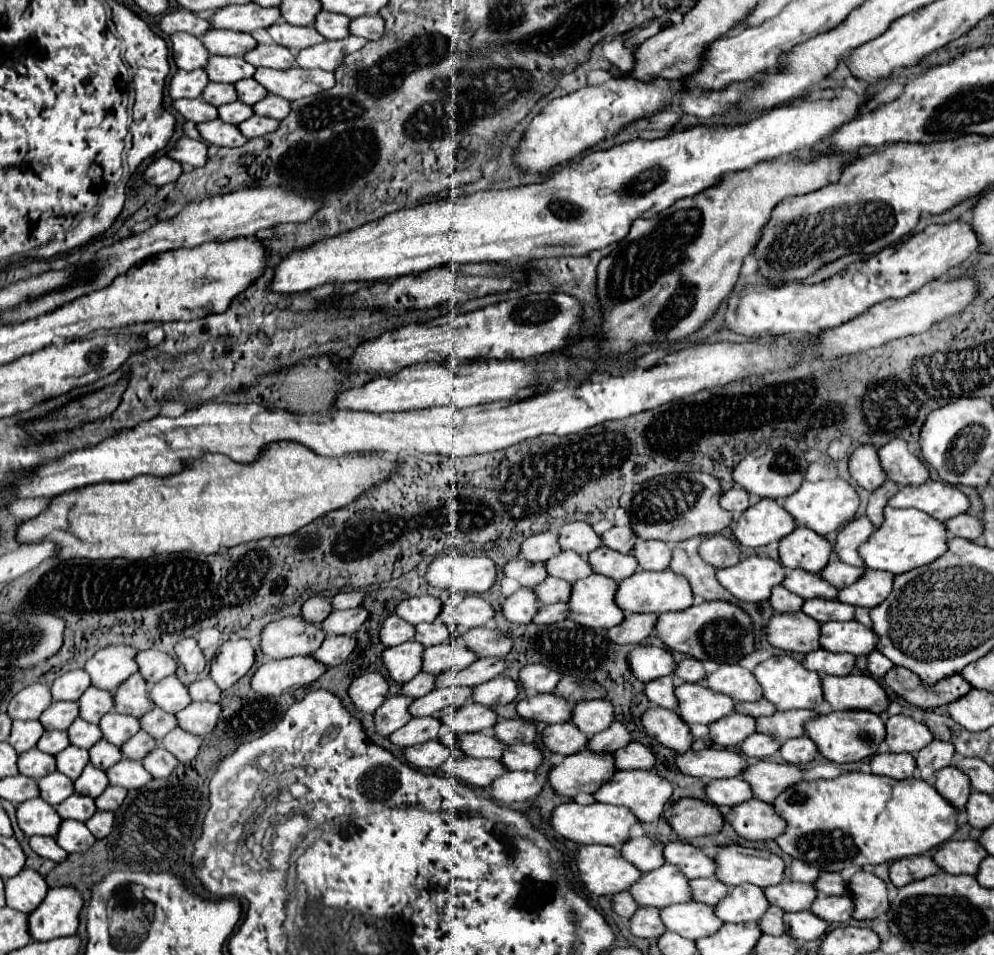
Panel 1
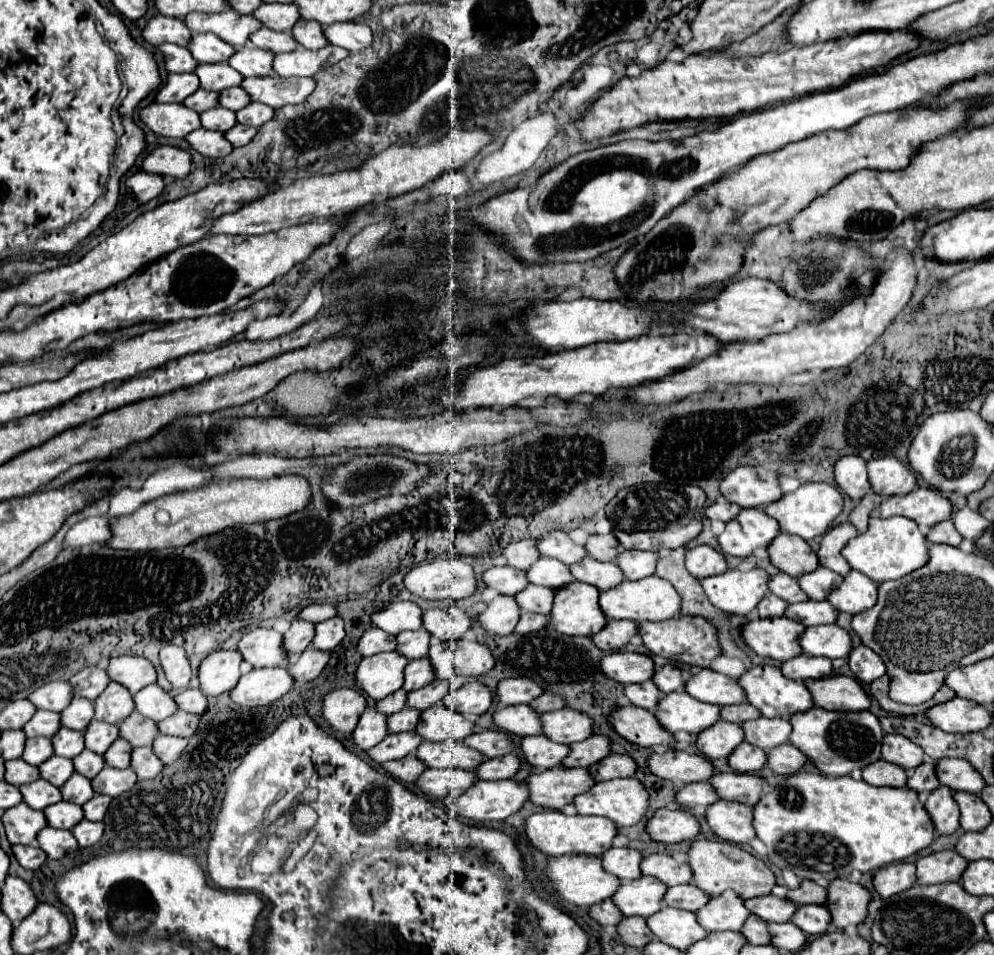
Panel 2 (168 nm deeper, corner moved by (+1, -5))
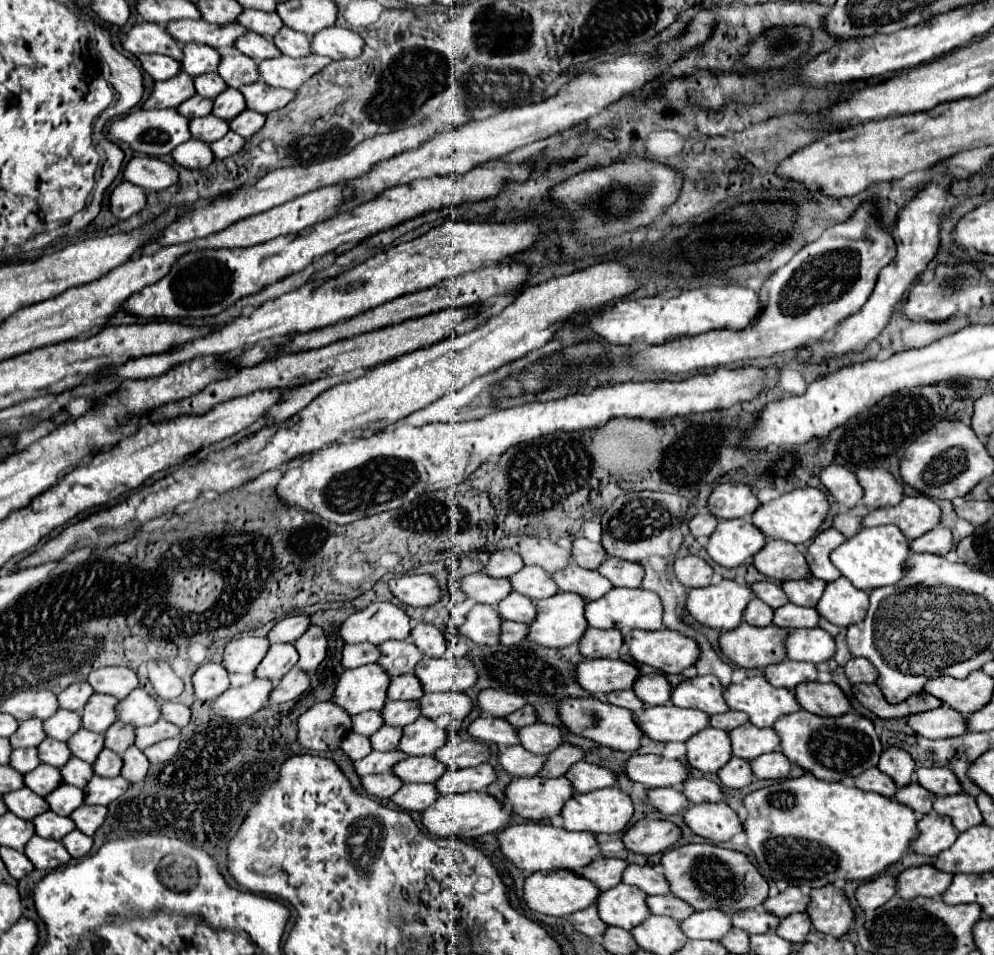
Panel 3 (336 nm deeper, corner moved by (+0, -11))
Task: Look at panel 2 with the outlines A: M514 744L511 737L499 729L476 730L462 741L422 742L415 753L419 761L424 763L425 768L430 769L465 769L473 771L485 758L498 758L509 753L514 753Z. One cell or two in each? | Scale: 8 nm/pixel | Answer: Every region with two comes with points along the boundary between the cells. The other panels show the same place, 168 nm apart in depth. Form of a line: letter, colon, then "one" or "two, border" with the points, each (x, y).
A: two, border (462, 741), (465, 746), (479, 751), (485, 757)

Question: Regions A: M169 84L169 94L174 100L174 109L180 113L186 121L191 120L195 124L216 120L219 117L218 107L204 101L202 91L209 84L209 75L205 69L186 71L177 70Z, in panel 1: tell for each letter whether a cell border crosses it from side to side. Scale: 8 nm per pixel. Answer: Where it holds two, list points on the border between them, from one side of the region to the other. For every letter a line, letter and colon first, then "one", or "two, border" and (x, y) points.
A: two, border (201, 97), (182, 97), (174, 101)

